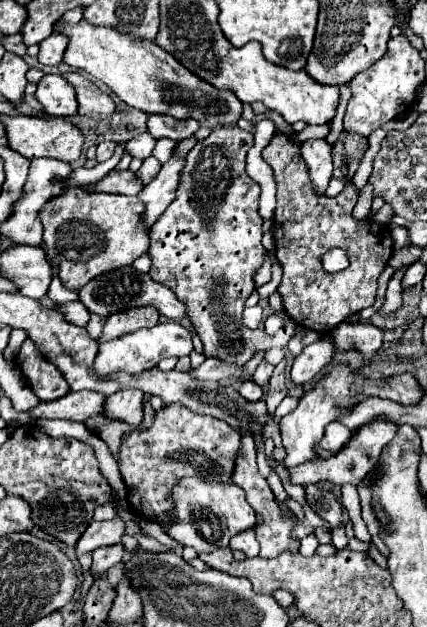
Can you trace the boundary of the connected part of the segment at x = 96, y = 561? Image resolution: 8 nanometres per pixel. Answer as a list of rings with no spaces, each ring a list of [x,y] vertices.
[[[114,544],[114,546],[104,546],[94,550],[92,554],[92,566],[90,566],[90,574],[92,576],[102,576],[108,568],[112,568],[114,564],[122,562],[124,558],[124,546],[122,544]]]

